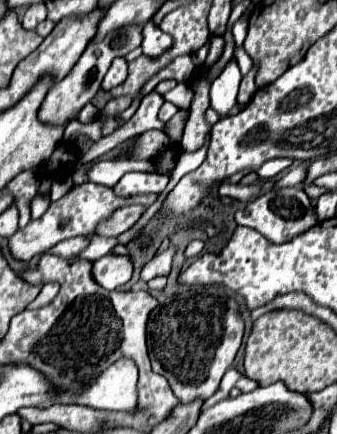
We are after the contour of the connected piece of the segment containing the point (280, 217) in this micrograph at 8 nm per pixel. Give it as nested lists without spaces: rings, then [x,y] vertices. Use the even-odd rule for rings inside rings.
[[[281,188],[281,190],[267,190],[259,198],[249,200],[243,208],[235,212],[235,222],[239,226],[249,226],[263,234],[273,244],[283,244],[293,236],[309,230],[317,224],[317,214],[311,210],[311,200],[301,188]]]

